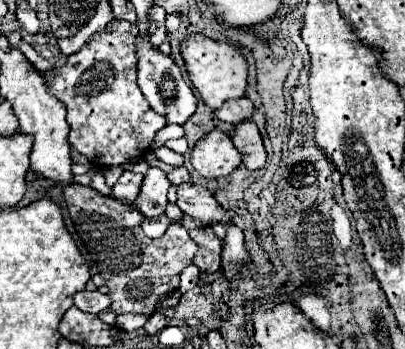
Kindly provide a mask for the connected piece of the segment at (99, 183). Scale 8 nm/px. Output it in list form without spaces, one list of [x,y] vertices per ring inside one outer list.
[[[91,167],[89,175],[91,175],[91,179],[93,179],[93,181],[91,181],[91,187],[93,187],[93,189],[97,189],[97,191],[103,193],[103,195],[111,195],[111,187],[107,187],[105,177],[103,177],[101,171],[97,171],[95,167]]]

